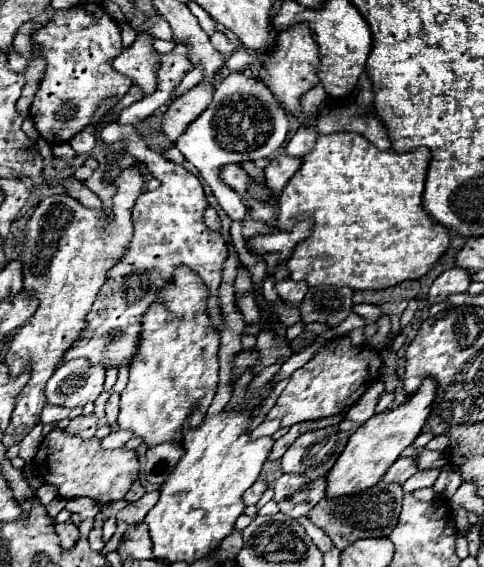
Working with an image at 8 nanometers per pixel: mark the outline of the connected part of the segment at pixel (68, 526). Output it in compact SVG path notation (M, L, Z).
M63 522L63 524L55 524L55 532L61 540L61 546L63 550L71 550L79 538L79 532L77 532L77 526L73 522Z

